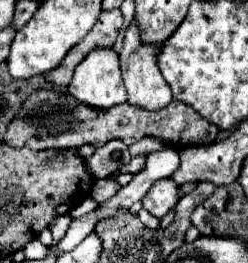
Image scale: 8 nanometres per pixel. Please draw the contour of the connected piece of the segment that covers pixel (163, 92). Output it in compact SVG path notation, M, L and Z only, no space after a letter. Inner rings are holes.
M131 23L129 29L127 29L127 35L125 35L125 45L119 53L119 63L121 63L121 75L123 75L123 83L125 83L125 89L127 89L127 95L129 95L129 103L135 105L135 107L141 107L141 109L147 109L147 111L159 111L161 107L167 107L173 97L171 97L171 89L169 85L165 83L165 79L161 77L159 69L157 69L157 49L161 45L143 45L139 41L139 31L137 27Z

